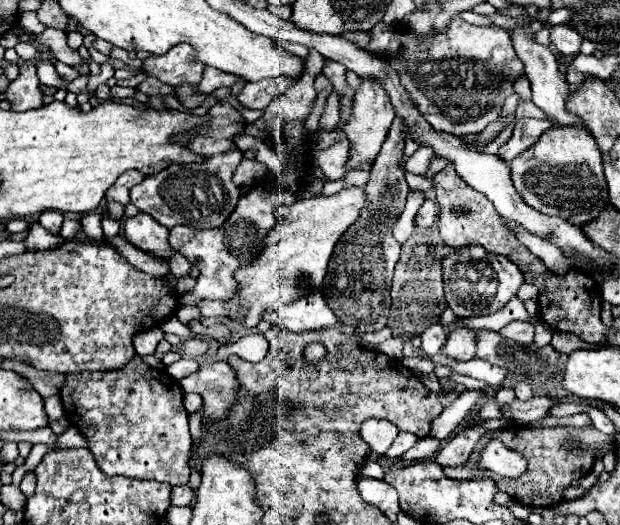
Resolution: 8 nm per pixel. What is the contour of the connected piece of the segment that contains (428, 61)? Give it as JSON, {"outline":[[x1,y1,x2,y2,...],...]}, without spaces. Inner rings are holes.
{"outline":[[456,16,442,34,436,34,432,38,418,40,404,24,376,24,372,30,372,42,370,50,380,52,386,56,390,66,400,74,402,84,406,86,410,100,414,106,420,110,420,114,428,120,428,124,440,132,448,132,454,136,460,134,476,134,482,132,490,122,498,118,498,108,502,110,502,104,506,96,510,96,512,84,516,76,524,72,522,60,516,56,512,48,512,38,506,30,494,26,494,28,484,28,484,26,472,26,464,22,460,16]]}

